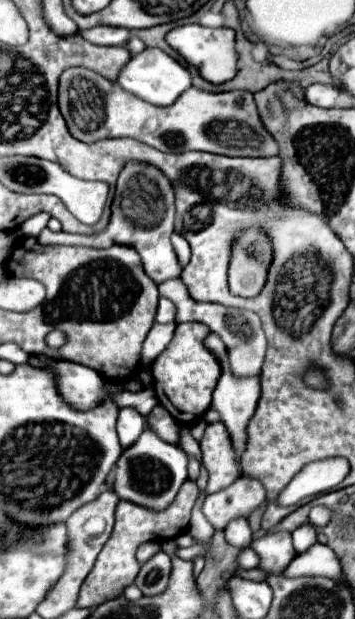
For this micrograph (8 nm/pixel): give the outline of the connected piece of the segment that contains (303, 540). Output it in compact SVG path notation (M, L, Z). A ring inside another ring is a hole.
M305 523L305 525L301 525L301 527L297 527L293 533L293 545L295 545L295 551L297 553L303 553L305 549L309 549L317 539L315 539L315 529L313 529L313 525L309 525L309 523Z

